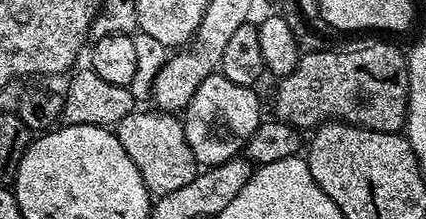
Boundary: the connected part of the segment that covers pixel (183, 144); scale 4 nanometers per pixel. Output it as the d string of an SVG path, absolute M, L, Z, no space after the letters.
M134 109L115 125L115 134L119 145L127 149L127 157L135 161L135 169L139 169L150 196L156 197L183 189L199 173L199 164L191 153L191 145L187 145L184 122L176 114L148 110Z

